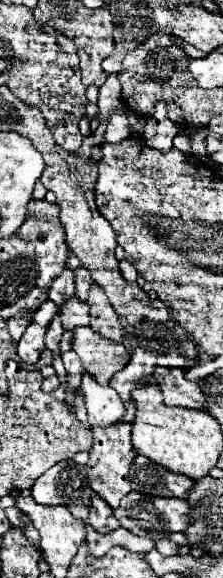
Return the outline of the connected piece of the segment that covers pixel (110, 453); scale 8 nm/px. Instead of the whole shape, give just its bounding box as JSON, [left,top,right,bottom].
[86,422,138,508]

